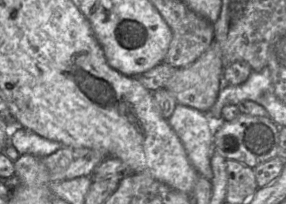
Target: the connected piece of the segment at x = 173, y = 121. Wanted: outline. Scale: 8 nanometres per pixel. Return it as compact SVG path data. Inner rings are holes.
M177 103L168 123L181 140L198 175L211 179L210 158L214 151L213 141L217 129L209 121L209 113Z

